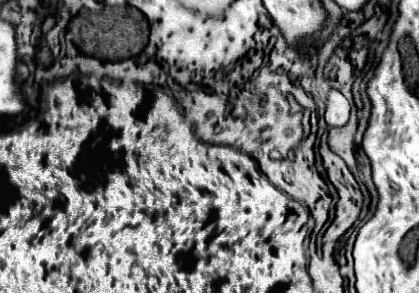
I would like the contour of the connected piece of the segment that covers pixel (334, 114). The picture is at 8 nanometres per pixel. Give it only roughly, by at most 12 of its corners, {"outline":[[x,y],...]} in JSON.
{"outline":[[328,91],[326,125],[344,127],[350,117],[348,99]]}

